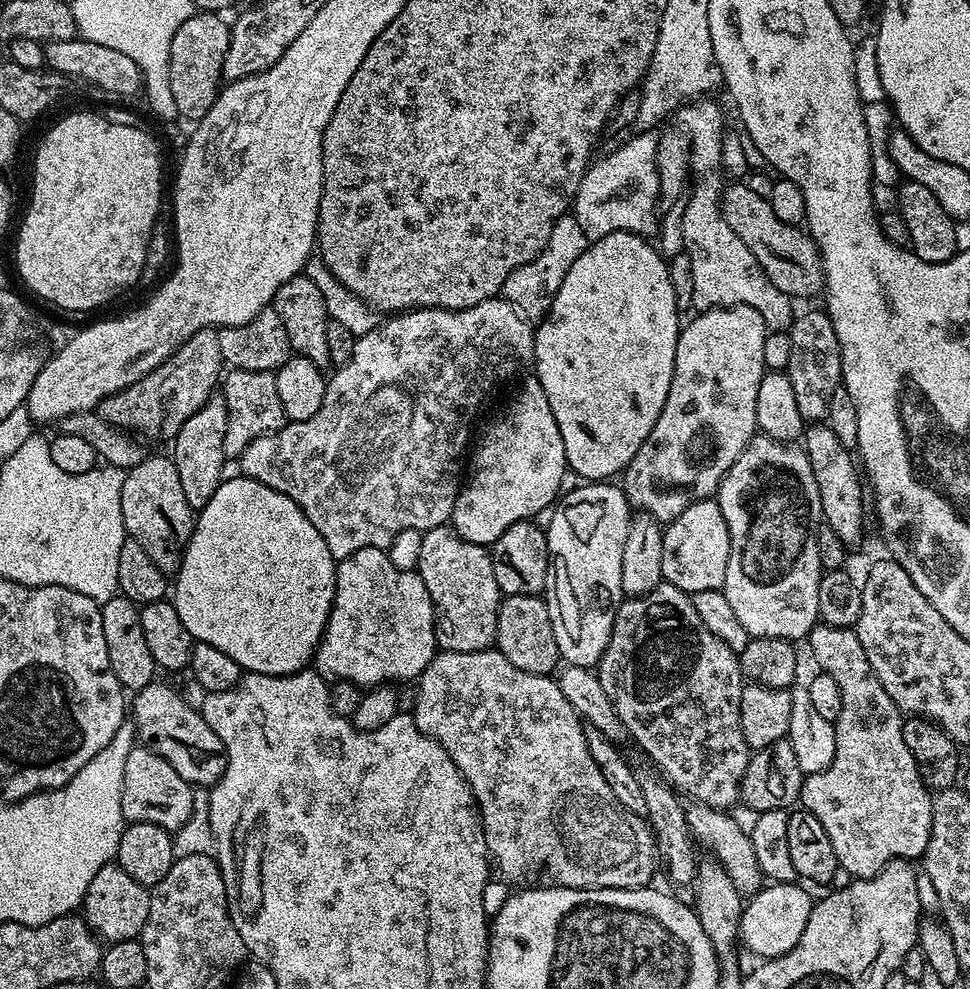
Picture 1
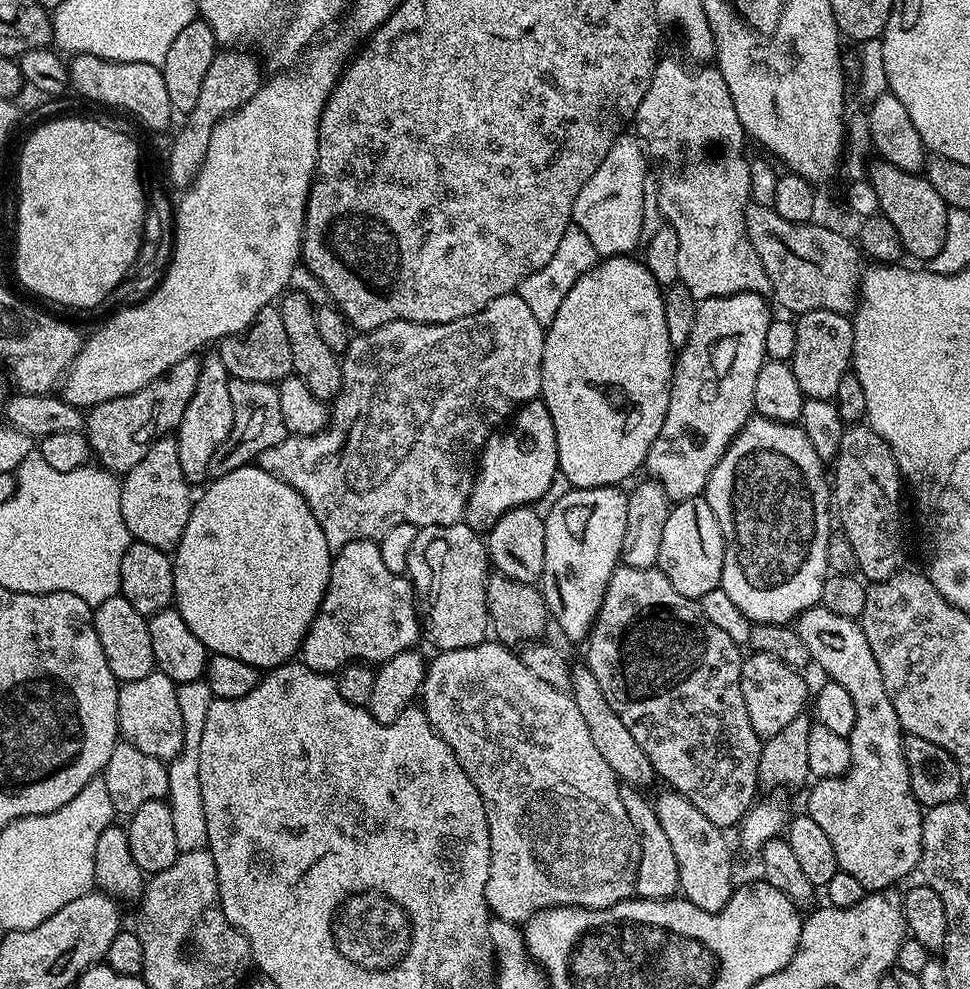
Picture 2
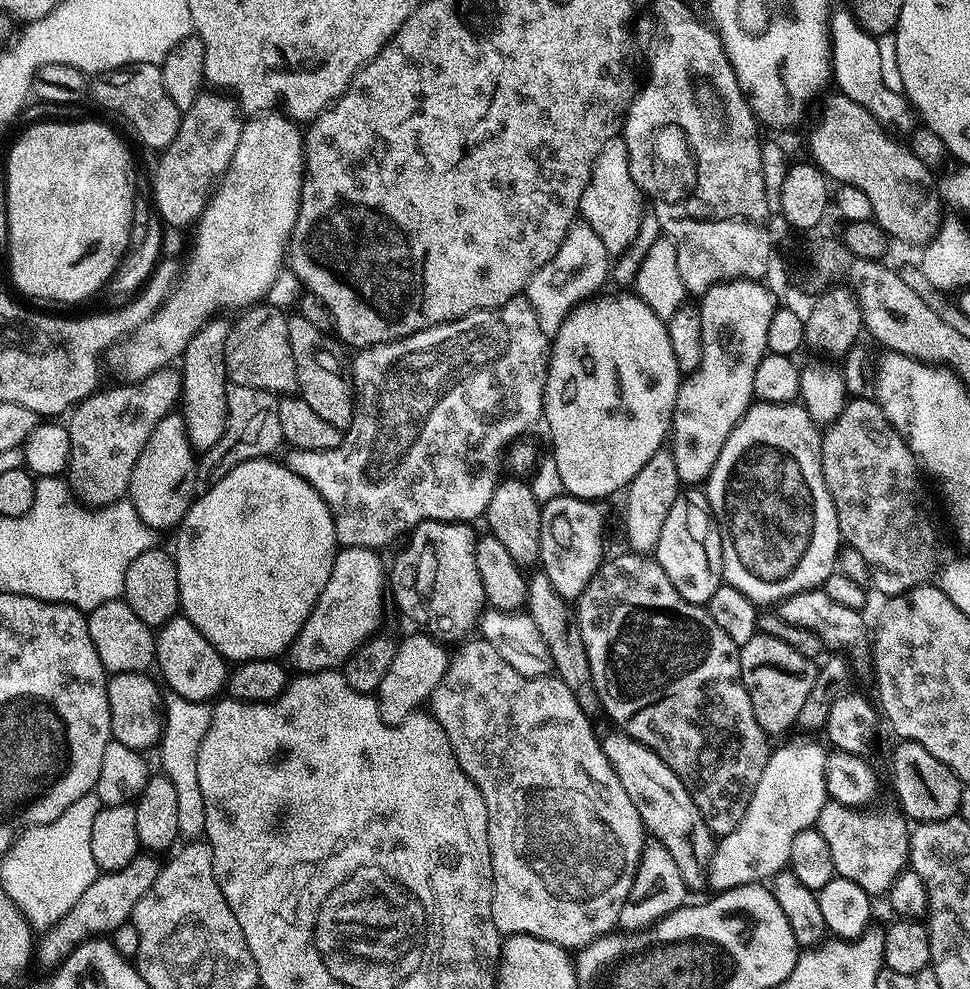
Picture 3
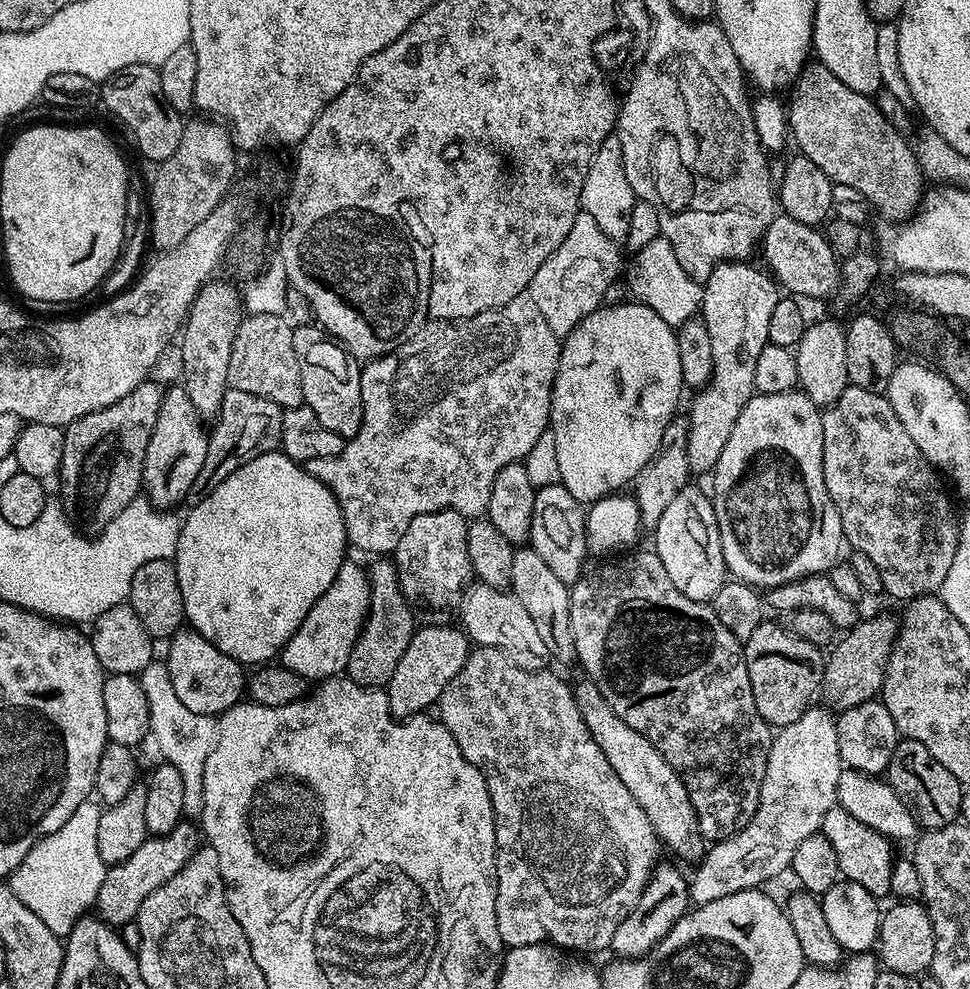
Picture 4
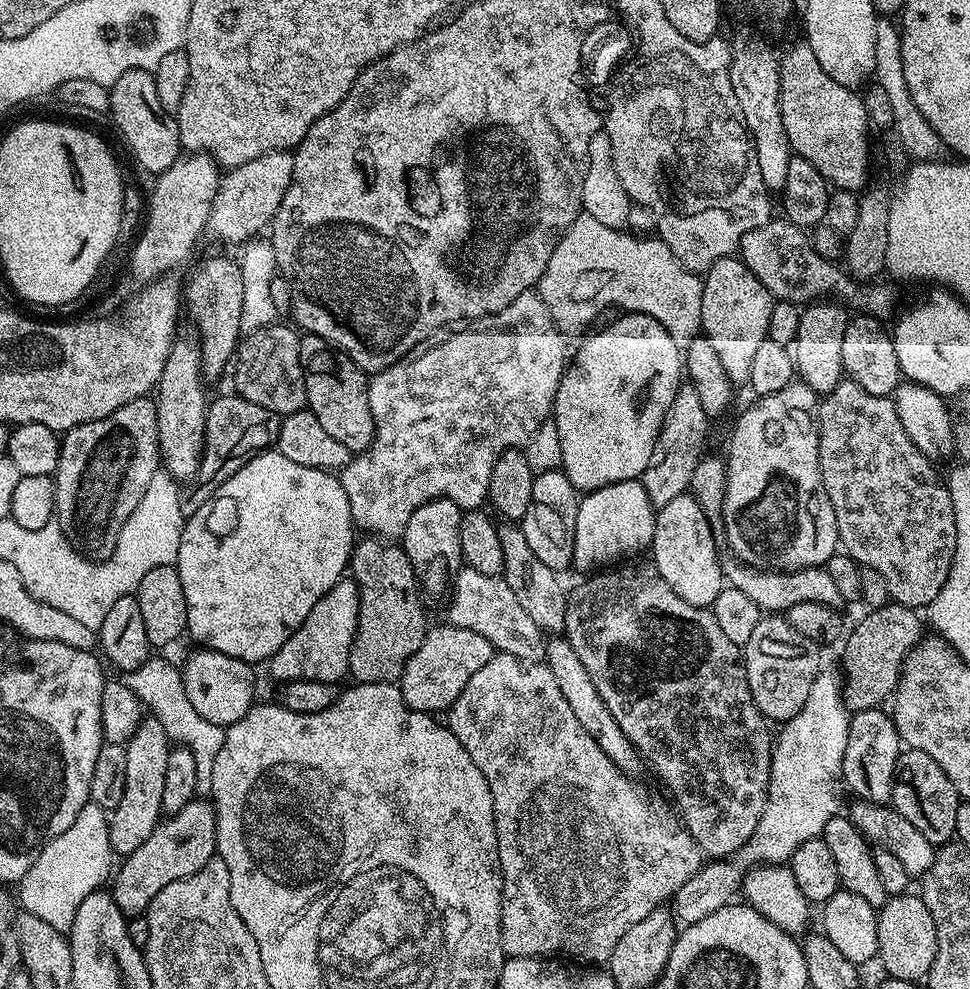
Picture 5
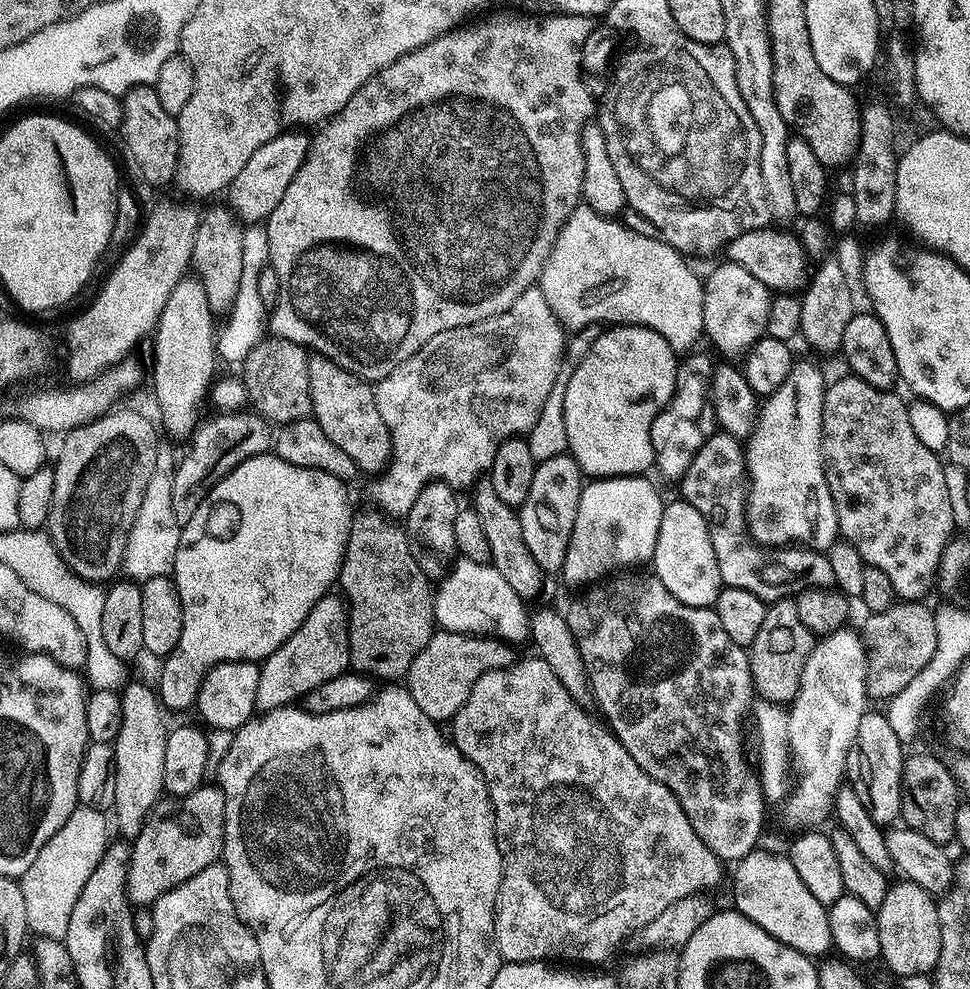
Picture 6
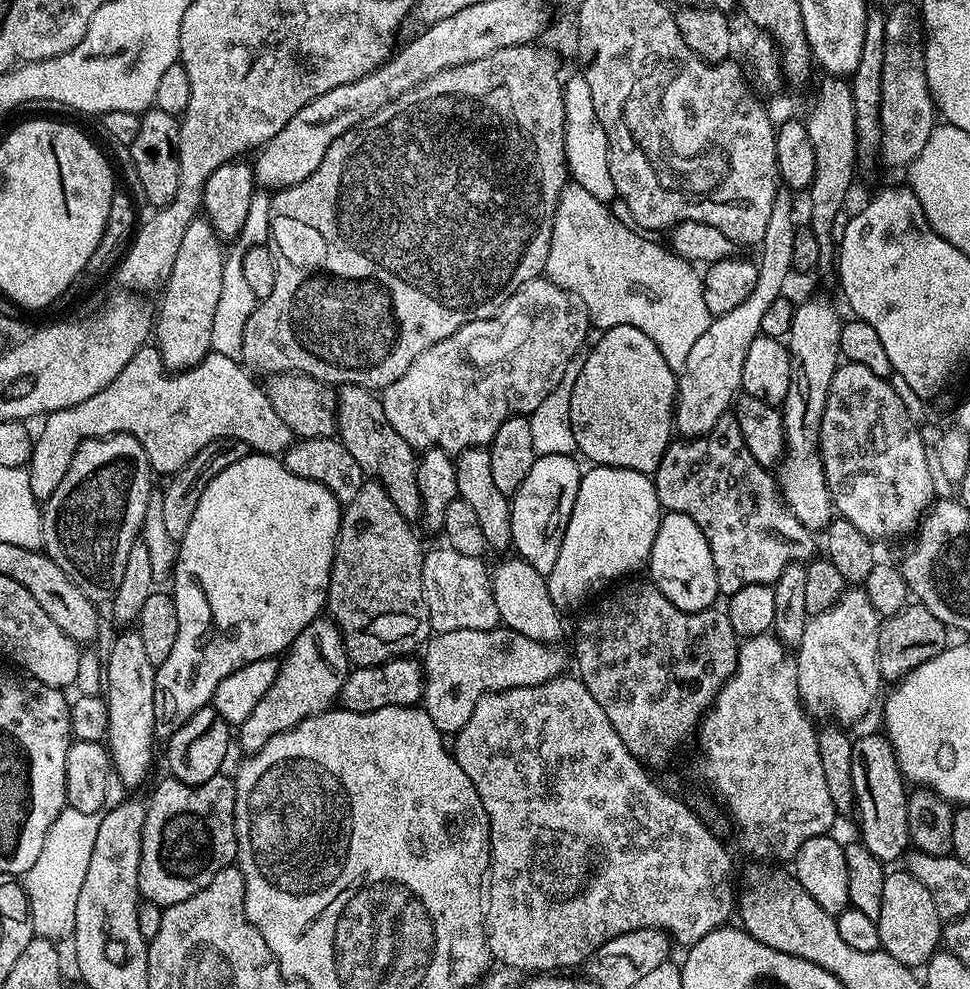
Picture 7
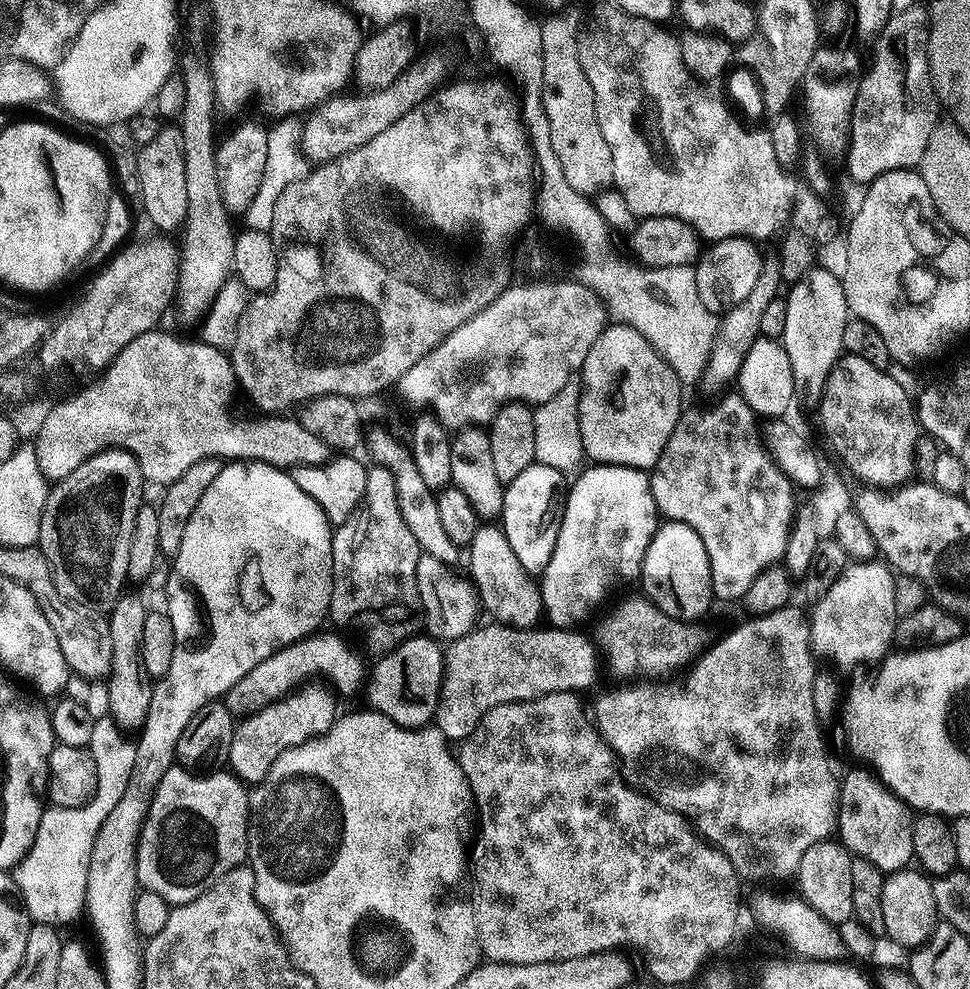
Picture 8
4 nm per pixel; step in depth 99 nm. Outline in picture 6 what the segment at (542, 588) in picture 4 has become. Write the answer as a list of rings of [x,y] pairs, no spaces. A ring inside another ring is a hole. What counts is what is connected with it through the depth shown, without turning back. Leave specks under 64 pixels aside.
[[[491,478],[476,480],[471,485],[471,492],[470,506],[478,514],[478,518],[482,522],[482,530],[490,541],[492,567],[498,570],[498,574],[502,574],[502,578],[506,578],[506,582],[510,582],[510,586],[514,586],[514,590],[522,598],[536,595],[546,580],[546,573],[540,569],[538,562],[534,562],[534,556],[526,547],[526,538],[522,538],[522,522],[519,511],[506,506],[506,502],[502,502],[502,498],[498,498]]]

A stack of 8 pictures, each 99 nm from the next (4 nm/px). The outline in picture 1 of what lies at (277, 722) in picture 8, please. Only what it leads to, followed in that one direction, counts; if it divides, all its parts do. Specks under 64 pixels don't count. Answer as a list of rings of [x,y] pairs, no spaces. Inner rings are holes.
[[[363,548],[354,550],[346,559],[339,561],[336,565],[336,593],[334,602],[330,610],[328,624],[324,628],[324,637],[320,639],[320,644],[316,648],[314,657],[314,670],[323,680],[345,680],[351,684],[360,685],[361,689],[367,690],[377,686],[392,686],[397,682],[395,680],[412,680],[415,681],[430,666],[430,662],[436,657],[438,645],[436,642],[436,619],[434,618],[434,606],[430,602],[430,594],[426,590],[426,582],[422,582],[419,571],[412,570],[407,572],[404,568],[399,568],[394,561],[388,557],[389,553],[382,548]]]

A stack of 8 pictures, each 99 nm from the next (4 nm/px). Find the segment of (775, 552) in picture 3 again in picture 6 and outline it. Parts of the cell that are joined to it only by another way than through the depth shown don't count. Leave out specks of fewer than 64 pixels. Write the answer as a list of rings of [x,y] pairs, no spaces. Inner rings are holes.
[[[797,359],[792,365],[790,374],[782,386],[774,395],[767,397],[763,401],[762,409],[758,414],[756,428],[753,429],[752,435],[746,441],[746,459],[748,461],[748,477],[750,479],[749,489],[749,506],[747,508],[748,527],[750,529],[751,539],[765,546],[788,546],[793,542],[799,542],[801,545],[817,550],[826,550],[838,539],[838,529],[836,526],[836,511],[834,510],[834,498],[830,498],[830,490],[826,482],[824,473],[824,453],[820,451],[820,439],[822,438],[822,406],[824,405],[824,390],[826,379],[820,373],[820,368],[816,364],[811,364],[808,360]]]

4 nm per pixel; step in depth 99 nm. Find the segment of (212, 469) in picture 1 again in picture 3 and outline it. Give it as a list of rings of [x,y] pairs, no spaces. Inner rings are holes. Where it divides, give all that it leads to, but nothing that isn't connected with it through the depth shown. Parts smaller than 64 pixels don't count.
[[[214,318],[190,338],[182,357],[182,375],[184,390],[182,393],[182,415],[186,422],[186,434],[193,449],[203,454],[222,438],[228,421],[228,371],[226,370],[226,338],[228,337],[229,321]]]

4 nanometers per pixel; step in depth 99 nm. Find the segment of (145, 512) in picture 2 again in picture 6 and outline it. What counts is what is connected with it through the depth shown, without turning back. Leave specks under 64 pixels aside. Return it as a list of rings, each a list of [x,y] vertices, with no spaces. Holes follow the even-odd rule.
[[[199,278],[180,280],[178,286],[170,290],[170,298],[166,298],[166,306],[158,318],[151,341],[152,384],[156,387],[156,402],[169,424],[185,433],[195,425],[196,404],[203,396],[205,399],[217,375],[218,328],[212,325],[212,316],[214,309],[208,304],[203,282]]]

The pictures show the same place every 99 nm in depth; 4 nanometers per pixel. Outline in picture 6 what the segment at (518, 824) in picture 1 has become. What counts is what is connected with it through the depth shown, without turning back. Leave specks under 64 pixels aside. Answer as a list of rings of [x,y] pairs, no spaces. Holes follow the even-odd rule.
[[[522,658],[510,668],[499,668],[482,674],[482,678],[474,682],[470,698],[466,698],[466,702],[450,721],[451,743],[455,744],[457,750],[484,776],[488,797],[492,803],[492,817],[496,819],[496,841],[504,867],[500,893],[496,895],[494,922],[496,949],[500,952],[501,961],[509,964],[535,960],[545,962],[581,960],[584,964],[600,964],[631,932],[632,935],[639,933],[640,928],[646,926],[646,922],[654,922],[654,918],[658,918],[658,914],[662,914],[666,906],[674,906],[674,902],[687,896],[707,893],[707,888],[714,887],[720,880],[722,861],[708,849],[702,838],[698,838],[676,795],[666,786],[662,786],[662,782],[650,778],[650,774],[640,769],[638,762],[634,762],[634,758],[626,754],[626,746],[618,742],[618,738],[607,723],[601,722],[595,715],[592,717],[586,709],[580,708],[581,701],[568,692],[545,660],[531,659]]]

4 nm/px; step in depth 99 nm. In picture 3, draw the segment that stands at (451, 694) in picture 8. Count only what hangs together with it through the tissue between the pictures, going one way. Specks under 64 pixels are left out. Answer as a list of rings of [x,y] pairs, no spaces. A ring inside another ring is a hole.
[[[416,635],[420,636],[408,636],[397,643],[394,662],[390,662],[390,670],[386,670],[386,678],[382,678],[378,689],[380,717],[387,724],[400,724],[419,709],[419,704],[427,705],[438,682],[442,682],[442,674],[446,674],[449,649],[444,649],[447,647],[435,636]]]

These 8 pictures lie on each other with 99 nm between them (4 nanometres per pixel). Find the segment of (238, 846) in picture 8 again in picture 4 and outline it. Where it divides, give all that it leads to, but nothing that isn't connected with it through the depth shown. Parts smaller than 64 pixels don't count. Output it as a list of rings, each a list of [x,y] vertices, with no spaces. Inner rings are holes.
[[[192,822],[177,824],[174,831],[166,836],[152,836],[144,840],[142,846],[138,846],[138,850],[134,850],[134,854],[126,858],[126,862],[111,865],[105,871],[104,881],[98,890],[94,905],[95,911],[100,911],[97,912],[99,919],[113,926],[133,923],[142,902],[146,902],[146,898],[150,898],[150,894],[154,894],[158,886],[170,882],[170,878],[174,878],[174,874],[178,874],[178,870],[186,866],[186,862],[201,844],[201,833]]]

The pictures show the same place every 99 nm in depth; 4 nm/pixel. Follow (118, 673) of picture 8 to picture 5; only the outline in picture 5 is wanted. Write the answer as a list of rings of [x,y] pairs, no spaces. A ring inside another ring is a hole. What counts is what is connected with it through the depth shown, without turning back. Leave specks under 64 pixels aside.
[[[152,714],[145,715],[138,730],[129,738],[125,747],[126,770],[124,772],[124,792],[115,801],[108,822],[108,837],[113,853],[117,857],[129,856],[150,834],[162,819],[162,785],[166,783],[166,762],[170,751],[170,741],[162,723]]]

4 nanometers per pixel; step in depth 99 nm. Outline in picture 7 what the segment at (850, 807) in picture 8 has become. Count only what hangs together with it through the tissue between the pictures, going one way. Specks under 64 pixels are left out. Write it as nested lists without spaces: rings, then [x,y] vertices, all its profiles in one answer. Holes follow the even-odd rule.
[[[883,735],[864,736],[853,743],[853,784],[856,795],[855,815],[860,815],[860,836],[859,843],[874,854],[882,862],[896,860],[909,851],[910,841],[908,838],[908,823],[906,822],[906,810],[908,809],[909,789],[906,787],[904,775],[900,772],[900,763],[896,760],[896,755],[891,744]]]

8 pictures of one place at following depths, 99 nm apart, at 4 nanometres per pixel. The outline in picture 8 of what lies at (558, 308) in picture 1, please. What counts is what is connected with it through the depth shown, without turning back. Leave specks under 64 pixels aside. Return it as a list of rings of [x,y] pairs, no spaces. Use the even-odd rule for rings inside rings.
[[[609,323],[598,334],[598,342],[590,346],[582,369],[580,386],[580,429],[585,457],[596,464],[617,464],[623,468],[650,470],[658,462],[674,426],[680,421],[680,379],[670,370],[670,366],[629,324]]]

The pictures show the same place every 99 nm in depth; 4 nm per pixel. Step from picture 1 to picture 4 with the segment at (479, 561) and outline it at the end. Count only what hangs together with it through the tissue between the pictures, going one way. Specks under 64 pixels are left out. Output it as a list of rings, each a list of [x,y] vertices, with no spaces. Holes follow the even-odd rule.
[[[458,511],[427,512],[414,518],[406,534],[402,534],[394,553],[396,577],[413,609],[448,612],[461,607],[468,579],[471,581],[474,576],[468,553],[468,526],[469,521]]]

